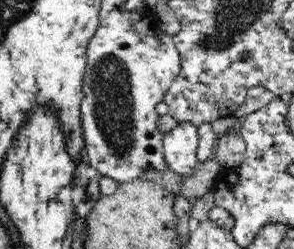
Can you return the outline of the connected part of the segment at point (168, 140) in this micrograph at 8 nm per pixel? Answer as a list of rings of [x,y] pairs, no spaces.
[[[188,120],[177,122],[177,127],[164,133],[162,138],[166,166],[181,174],[191,174],[198,163],[195,155],[198,129]]]

